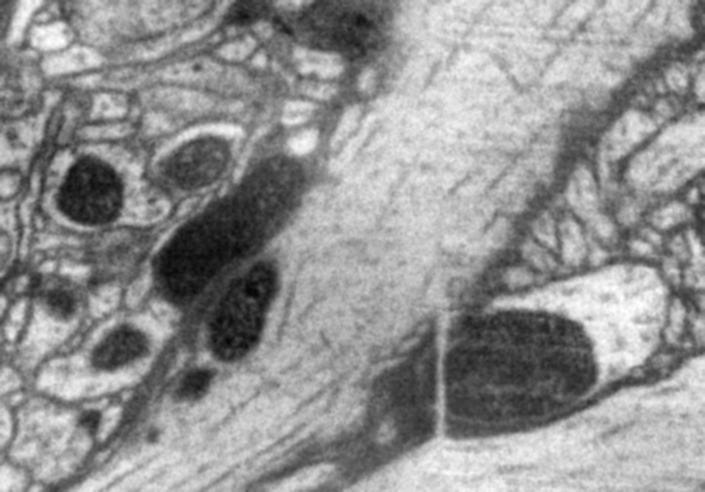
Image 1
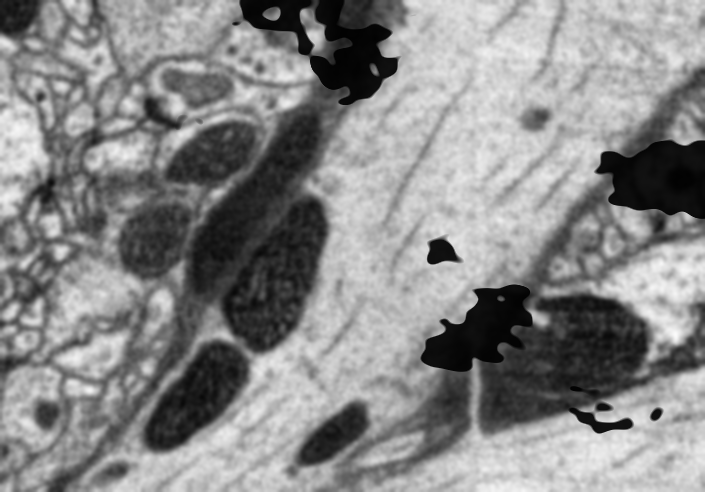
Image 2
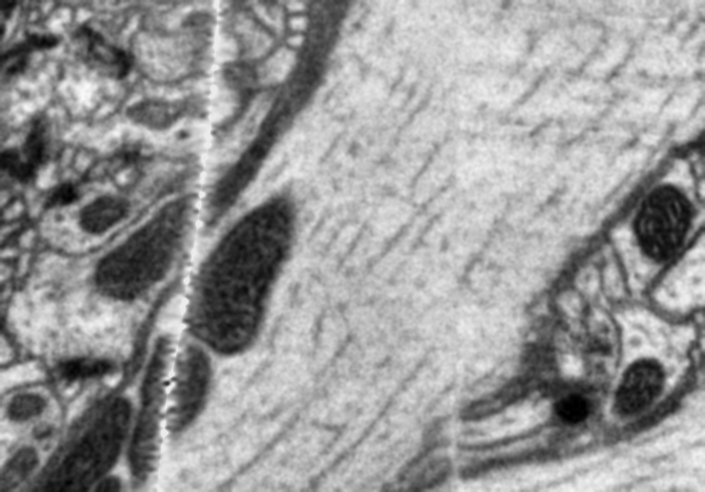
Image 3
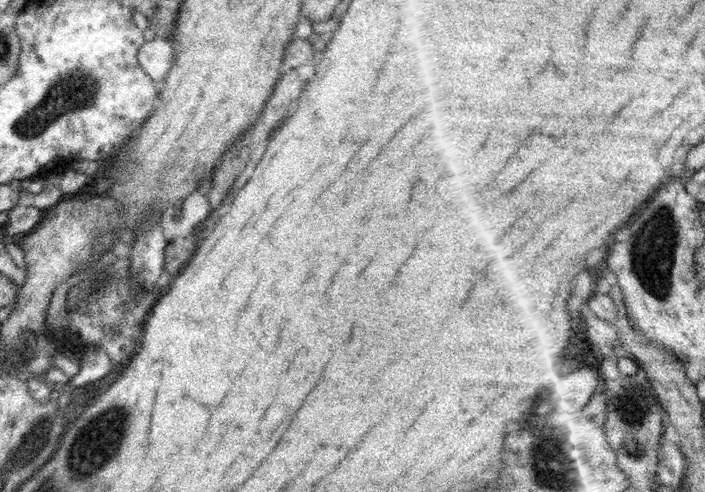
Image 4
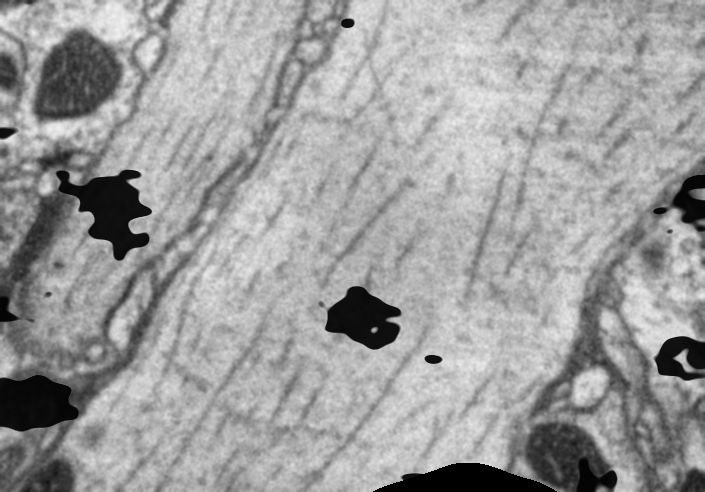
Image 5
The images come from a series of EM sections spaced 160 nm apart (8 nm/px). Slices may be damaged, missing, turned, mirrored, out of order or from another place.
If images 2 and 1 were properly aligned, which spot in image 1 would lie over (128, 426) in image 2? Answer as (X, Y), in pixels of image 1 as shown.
(93, 440)

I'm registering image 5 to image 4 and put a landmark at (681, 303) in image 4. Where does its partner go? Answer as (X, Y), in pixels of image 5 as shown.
(683, 309)

